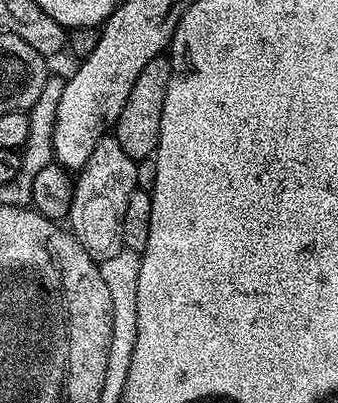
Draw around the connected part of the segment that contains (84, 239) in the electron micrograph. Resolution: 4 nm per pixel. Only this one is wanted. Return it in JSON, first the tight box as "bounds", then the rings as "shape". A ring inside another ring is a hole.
{"bounds":[67,135,137,262],"shape":[[[115,135],[99,139],[99,147],[91,151],[91,159],[79,170],[73,187],[73,202],[67,218],[68,228],[88,253],[98,262],[119,255],[123,243],[123,214],[127,199],[137,190],[137,162],[123,151]]]}

